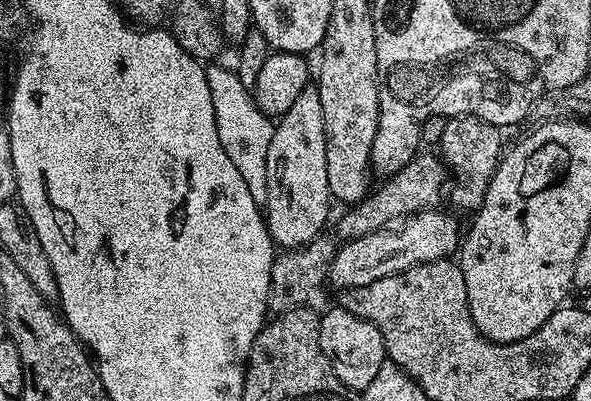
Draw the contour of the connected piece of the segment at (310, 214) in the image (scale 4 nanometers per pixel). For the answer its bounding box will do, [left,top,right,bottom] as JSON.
[265,83,333,250]

